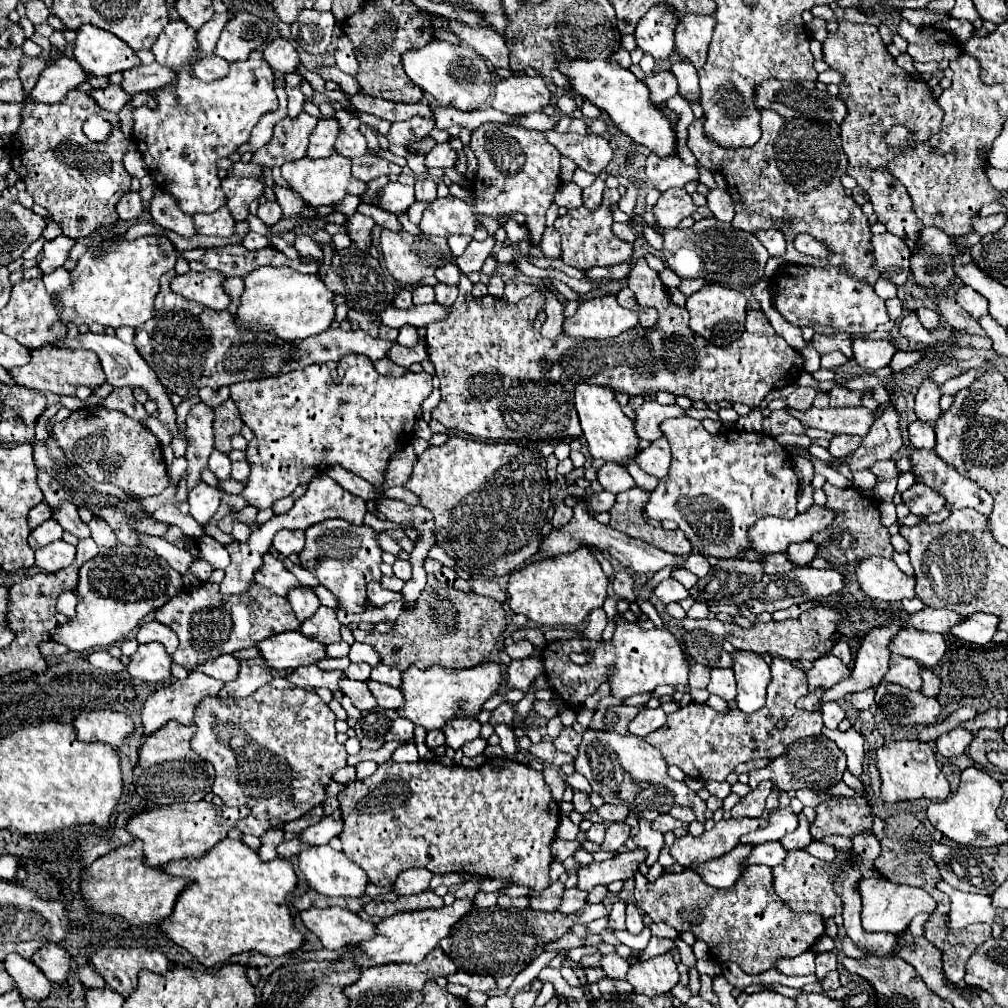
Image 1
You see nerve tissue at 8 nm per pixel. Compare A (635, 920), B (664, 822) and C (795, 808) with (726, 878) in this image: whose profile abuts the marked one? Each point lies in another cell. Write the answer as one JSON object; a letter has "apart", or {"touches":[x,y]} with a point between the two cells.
{"A":"apart","B":"apart","C":{"touches":[748,843]}}

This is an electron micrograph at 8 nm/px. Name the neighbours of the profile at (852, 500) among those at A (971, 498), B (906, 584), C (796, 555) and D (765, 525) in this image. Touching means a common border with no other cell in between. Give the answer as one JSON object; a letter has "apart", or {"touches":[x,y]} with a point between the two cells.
{"A":"apart","B":{"touches":[876,555]},"C":{"touches":[817,545]},"D":{"touches":[832,521]}}

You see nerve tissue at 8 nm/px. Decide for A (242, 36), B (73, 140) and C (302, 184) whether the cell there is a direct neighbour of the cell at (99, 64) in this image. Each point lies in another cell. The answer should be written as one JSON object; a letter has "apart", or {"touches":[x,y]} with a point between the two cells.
{"A":"apart","B":"apart","C":"apart"}

